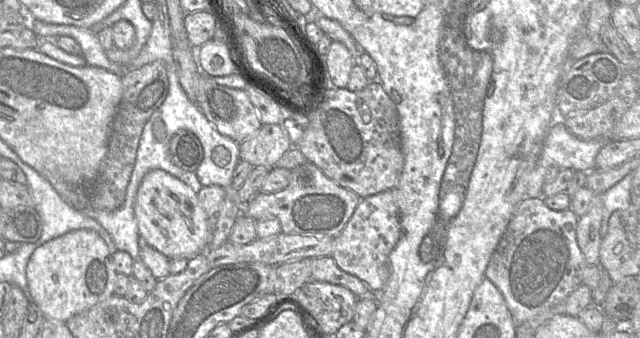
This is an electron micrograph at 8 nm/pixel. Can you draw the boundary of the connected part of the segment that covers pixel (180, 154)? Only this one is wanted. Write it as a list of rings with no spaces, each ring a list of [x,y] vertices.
[[[178,130],[169,142],[169,158],[177,167],[196,172],[203,160],[203,147],[189,130]]]

